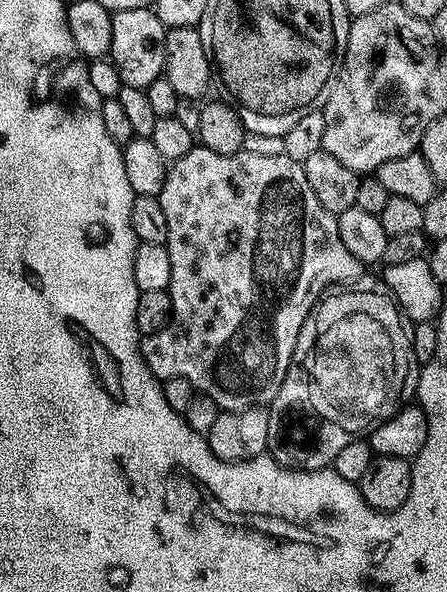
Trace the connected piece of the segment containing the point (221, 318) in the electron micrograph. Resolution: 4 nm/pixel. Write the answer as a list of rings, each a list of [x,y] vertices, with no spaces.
[[[201,144],[193,145],[192,150],[186,152],[186,156],[168,166],[168,175],[164,178],[158,197],[162,204],[162,213],[166,216],[166,245],[170,256],[170,284],[167,291],[172,301],[172,319],[164,329],[143,339],[144,363],[157,380],[186,380],[192,385],[193,391],[205,394],[222,412],[245,410],[251,406],[267,407],[274,400],[274,396],[278,396],[282,380],[286,380],[286,372],[290,368],[290,360],[298,344],[298,332],[308,313],[316,307],[325,292],[359,283],[366,270],[365,263],[350,256],[346,244],[342,244],[342,236],[338,236],[336,215],[326,212],[326,208],[318,204],[318,196],[314,196],[314,191],[306,180],[304,163],[290,160],[290,156],[285,154],[260,156],[242,149],[234,155],[218,155]]]

